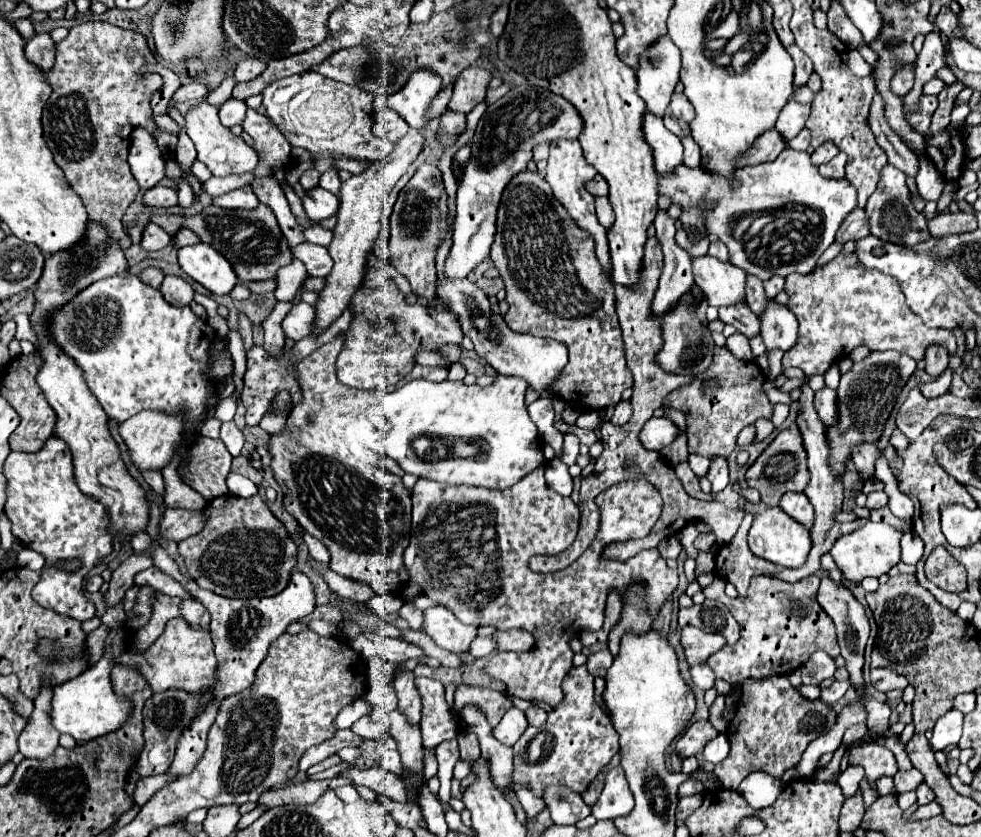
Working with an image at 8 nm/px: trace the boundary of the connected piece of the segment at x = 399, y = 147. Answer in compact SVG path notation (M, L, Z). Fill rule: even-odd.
M427 125L421 129L409 129L409 133L395 143L395 149L387 157L385 165L381 161L377 161L369 169L365 169L363 173L353 175L349 181L343 183L341 195L339 195L341 207L339 207L335 237L327 247L335 265L333 265L331 275L327 277L325 289L321 291L321 299L315 303L317 319L315 319L315 331L313 333L323 331L333 319L337 319L345 311L355 289L363 281L363 275L367 271L369 251L371 251L371 247L379 235L379 229L381 229L381 207L383 207L387 195L391 193L391 189L395 187L395 183L401 179L401 175L407 173L411 163L423 151L425 131L427 131Z

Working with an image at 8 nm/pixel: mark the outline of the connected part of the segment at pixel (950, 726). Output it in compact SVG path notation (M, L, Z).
M957 709L947 711L933 727L933 737L929 741L933 751L945 749L947 745L957 745L961 739L961 729L963 729L963 713Z

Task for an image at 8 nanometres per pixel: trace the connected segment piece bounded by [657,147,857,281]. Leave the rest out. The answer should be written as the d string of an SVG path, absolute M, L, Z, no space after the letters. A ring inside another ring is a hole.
M787 147L775 161L755 165L755 167L741 167L733 173L733 179L739 181L737 187L731 187L731 179L725 175L715 175L705 171L703 167L687 167L685 163L665 177L657 173L657 193L671 199L673 205L679 205L681 211L697 209L705 215L705 231L715 233L729 249L729 261L735 267L745 269L747 273L759 277L761 281L771 279L771 275L787 277L789 273L803 273L807 275L819 255L835 241L835 233L841 221L857 207L857 191L855 187L843 179L827 179L819 175L817 167L809 161L809 153L795 151ZM739 219L751 219L749 223L739 223Z

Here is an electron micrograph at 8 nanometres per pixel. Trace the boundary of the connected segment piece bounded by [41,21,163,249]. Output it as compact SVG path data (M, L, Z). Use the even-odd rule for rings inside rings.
M85 21L81 25L71 27L69 35L57 45L57 59L51 71L47 71L47 81L53 87L49 101L43 107L43 137L47 147L55 155L55 163L63 169L65 179L73 187L73 191L81 197L87 213L91 219L101 221L107 225L109 235L121 241L121 247L127 249L131 245L129 237L123 231L121 217L139 193L139 185L131 175L131 167L127 163L131 133L137 126L142 126L149 133L158 127L153 121L151 111L151 97L163 85L159 73L139 73L155 61L147 39L129 29L121 29L107 21Z

